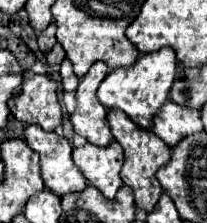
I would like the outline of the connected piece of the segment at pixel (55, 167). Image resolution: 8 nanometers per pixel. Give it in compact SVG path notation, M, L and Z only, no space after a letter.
M31 124L25 128L25 142L39 154L41 178L53 194L63 196L67 192L81 192L87 186L85 176L81 170L77 170L71 158L73 146L65 136L41 130L41 126Z

